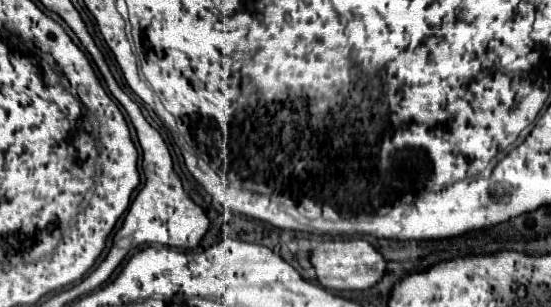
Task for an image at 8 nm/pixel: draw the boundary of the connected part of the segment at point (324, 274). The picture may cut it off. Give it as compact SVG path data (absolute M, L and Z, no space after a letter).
M363 239L351 241L325 241L311 253L311 263L317 271L317 279L323 287L333 291L365 291L381 281L387 269L383 255Z

